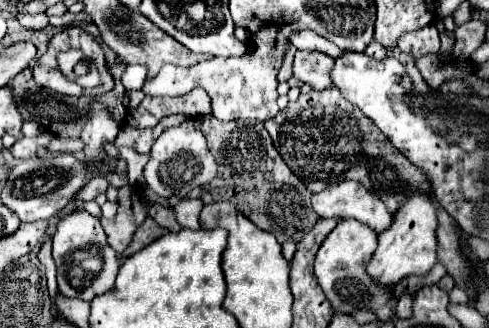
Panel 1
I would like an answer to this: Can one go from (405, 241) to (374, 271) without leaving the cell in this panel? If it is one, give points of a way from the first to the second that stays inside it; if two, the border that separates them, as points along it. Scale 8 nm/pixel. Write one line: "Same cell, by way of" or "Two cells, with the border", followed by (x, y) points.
Same cell, by way of (387, 256)

